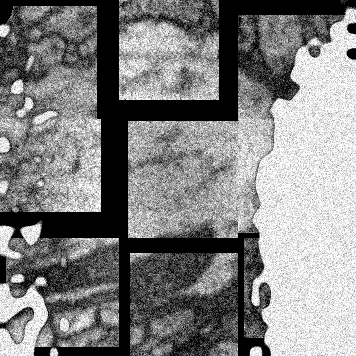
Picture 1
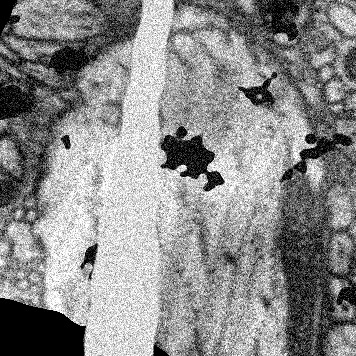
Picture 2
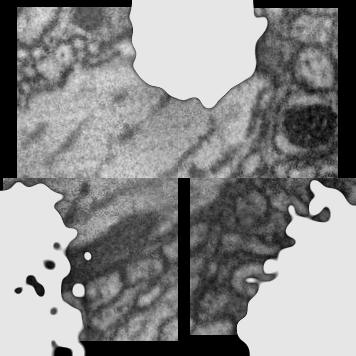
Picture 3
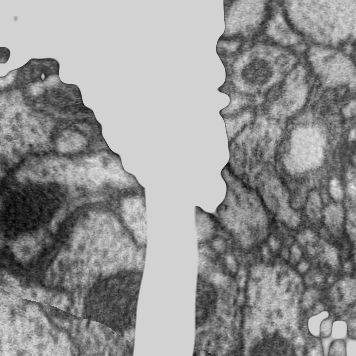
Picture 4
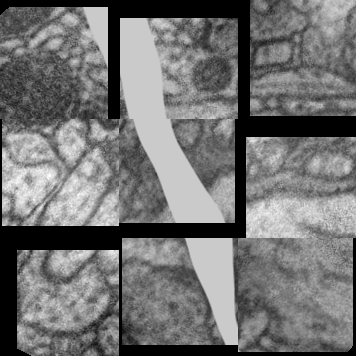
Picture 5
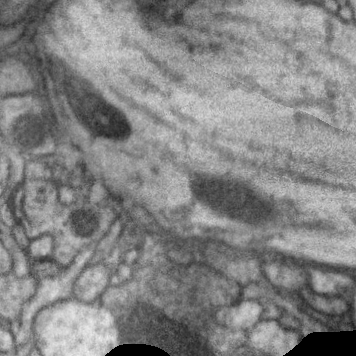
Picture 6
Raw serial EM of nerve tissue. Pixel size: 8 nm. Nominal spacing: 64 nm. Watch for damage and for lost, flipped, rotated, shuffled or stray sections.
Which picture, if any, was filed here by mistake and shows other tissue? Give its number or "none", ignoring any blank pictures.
4

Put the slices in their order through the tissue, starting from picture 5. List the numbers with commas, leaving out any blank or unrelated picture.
5, 3, 2, 1, 6

